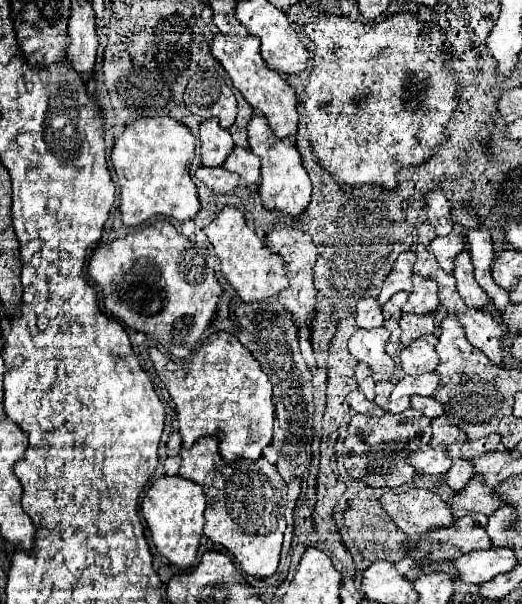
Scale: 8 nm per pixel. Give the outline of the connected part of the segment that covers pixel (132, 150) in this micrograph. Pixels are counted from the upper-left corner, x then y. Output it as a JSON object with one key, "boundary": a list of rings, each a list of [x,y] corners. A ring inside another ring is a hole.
{"boundary":[[[170,117],[138,119],[126,125],[124,133],[114,141],[112,165],[120,185],[120,211],[128,227],[142,225],[152,215],[166,215],[176,221],[194,219],[200,211],[198,189],[190,179],[196,137],[190,129]]]}

